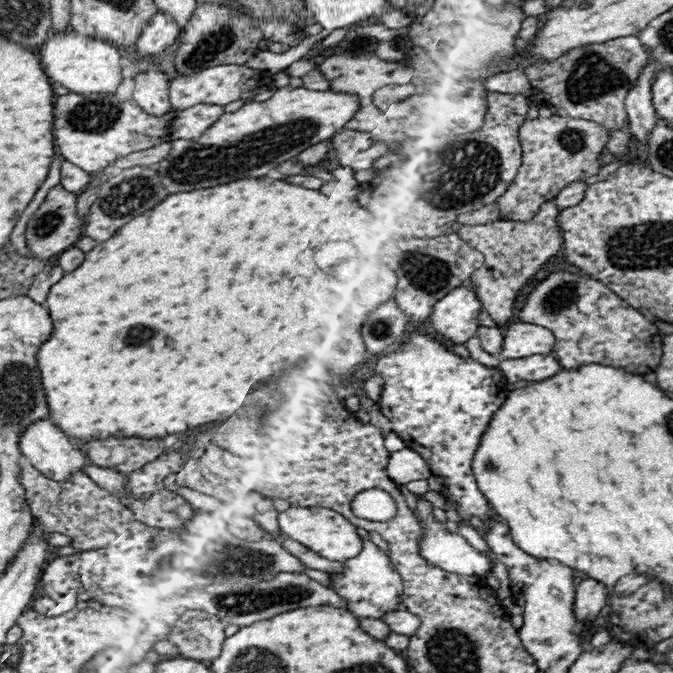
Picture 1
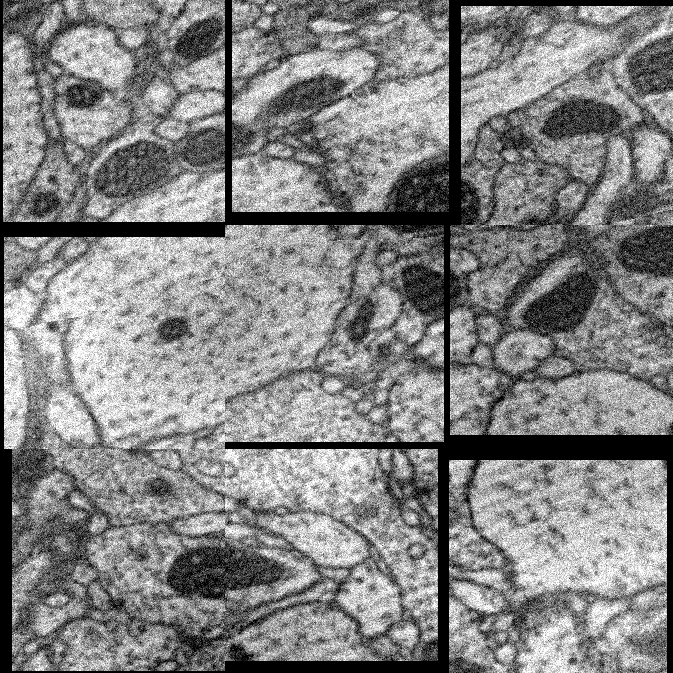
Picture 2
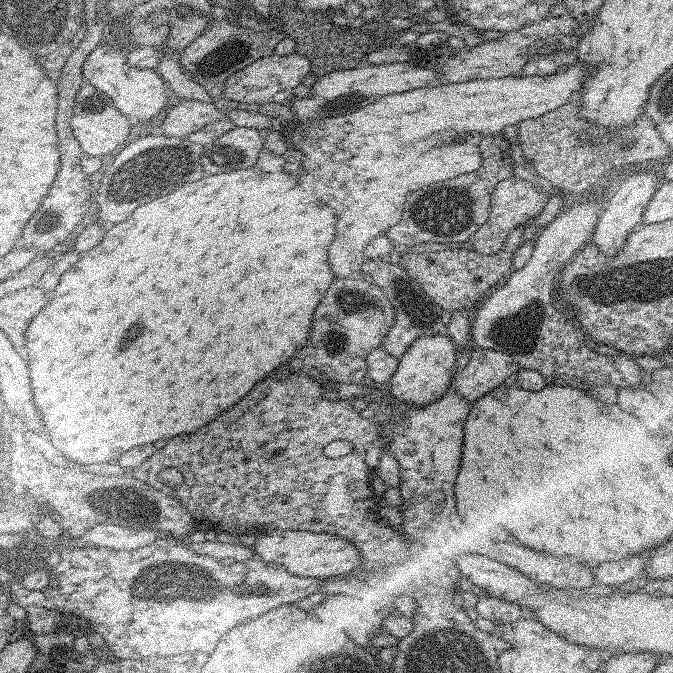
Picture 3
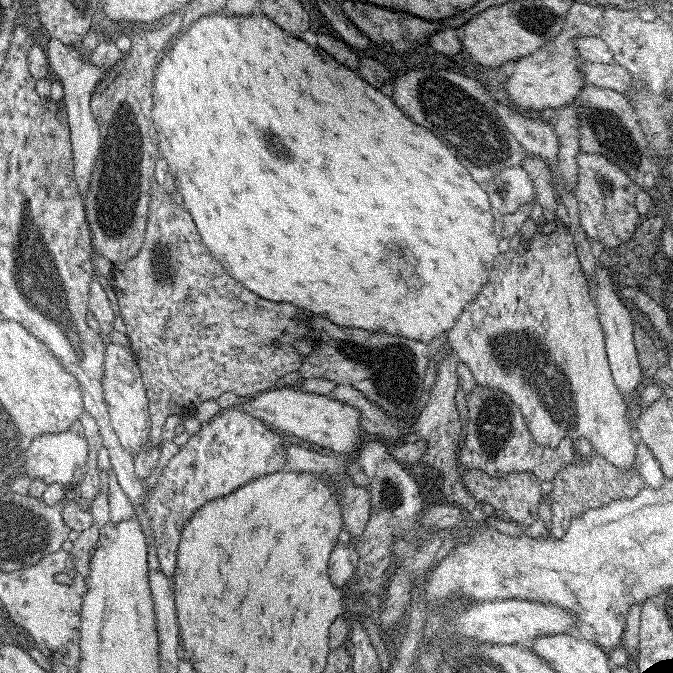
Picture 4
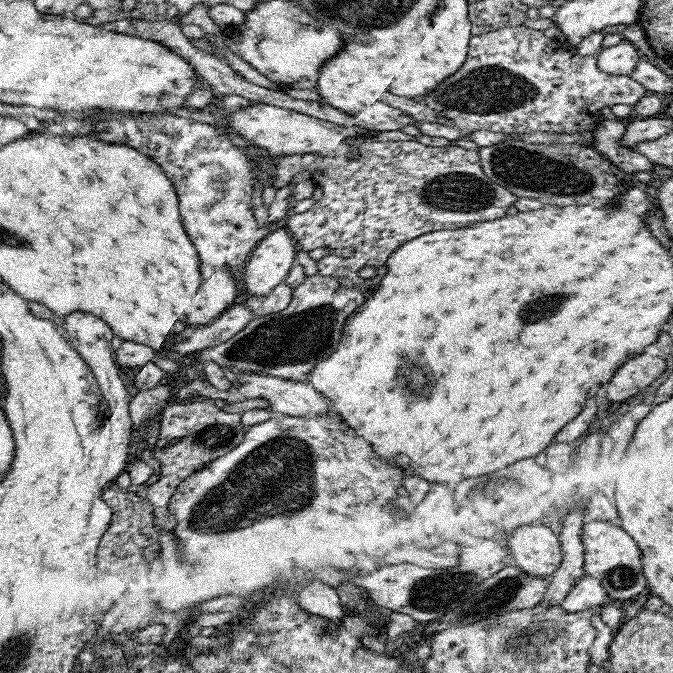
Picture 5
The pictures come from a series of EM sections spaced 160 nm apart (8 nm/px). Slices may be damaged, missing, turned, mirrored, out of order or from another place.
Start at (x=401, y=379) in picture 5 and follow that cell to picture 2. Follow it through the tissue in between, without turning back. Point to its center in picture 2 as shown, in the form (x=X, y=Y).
(x=223, y=307)

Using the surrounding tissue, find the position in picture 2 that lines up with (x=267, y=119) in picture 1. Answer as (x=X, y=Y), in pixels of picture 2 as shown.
(x=269, y=86)

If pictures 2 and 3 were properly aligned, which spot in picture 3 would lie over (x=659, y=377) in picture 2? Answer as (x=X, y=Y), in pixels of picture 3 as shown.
(x=607, y=395)

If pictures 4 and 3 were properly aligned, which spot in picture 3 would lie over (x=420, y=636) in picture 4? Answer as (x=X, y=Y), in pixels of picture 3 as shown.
(x=618, y=314)

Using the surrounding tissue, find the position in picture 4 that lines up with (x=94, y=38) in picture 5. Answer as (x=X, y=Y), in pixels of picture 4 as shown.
(x=94, y=600)

